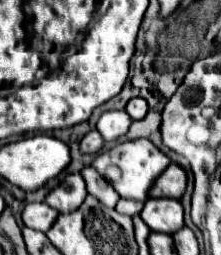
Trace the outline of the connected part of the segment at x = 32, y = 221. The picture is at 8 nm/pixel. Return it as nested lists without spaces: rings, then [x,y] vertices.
[[[30,203],[22,211],[24,225],[30,229],[36,229],[36,231],[42,231],[42,233],[46,233],[52,227],[56,217],[58,217],[58,213],[52,207],[48,207],[46,203]]]

